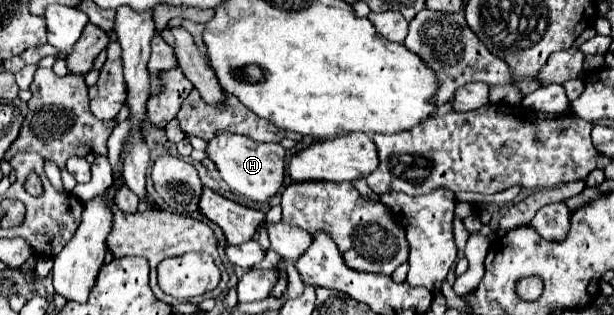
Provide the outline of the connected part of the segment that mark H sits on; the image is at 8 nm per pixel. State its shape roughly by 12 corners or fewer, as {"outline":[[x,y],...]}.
{"outline":[[219,133],[207,147],[231,191],[265,203],[285,177],[281,143]]}

